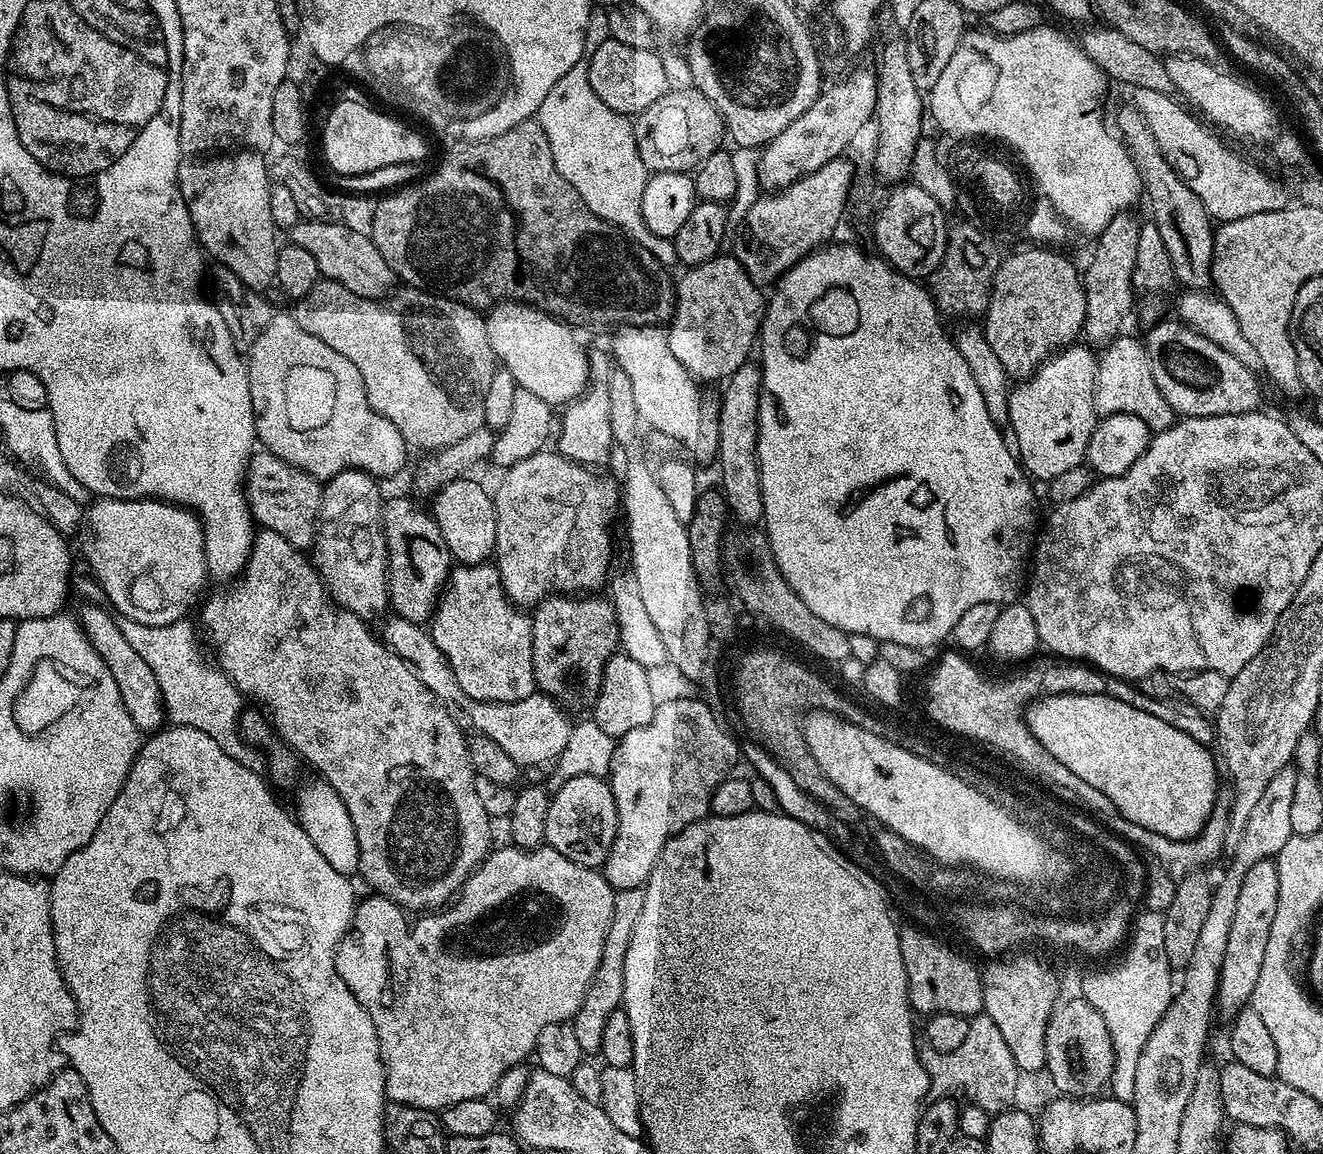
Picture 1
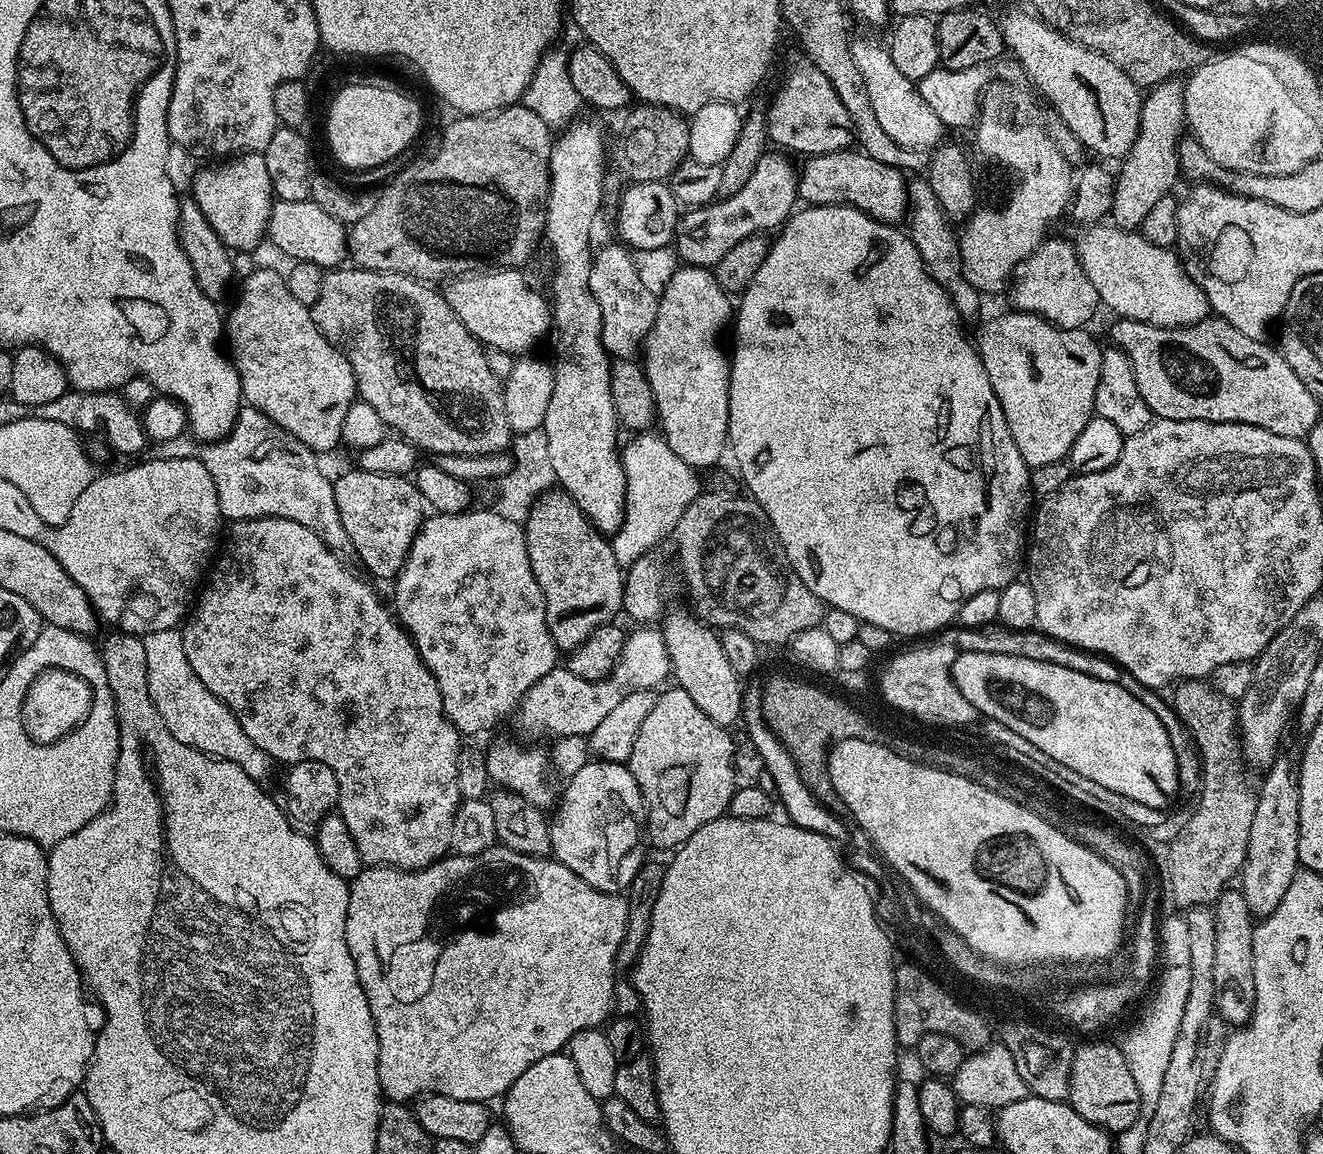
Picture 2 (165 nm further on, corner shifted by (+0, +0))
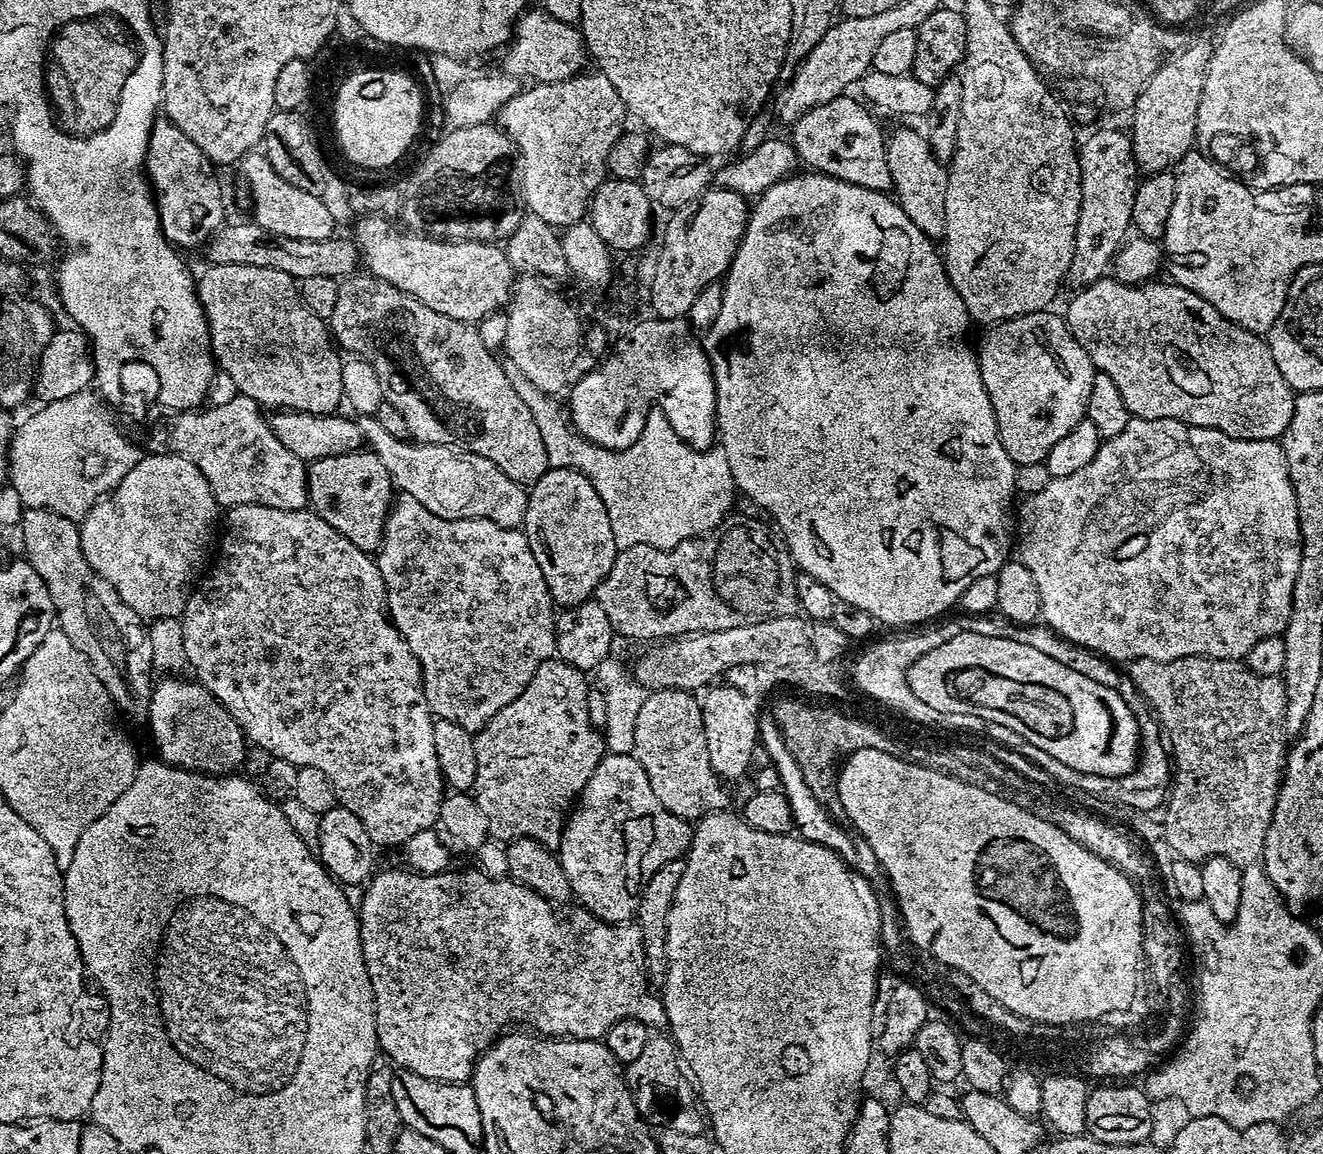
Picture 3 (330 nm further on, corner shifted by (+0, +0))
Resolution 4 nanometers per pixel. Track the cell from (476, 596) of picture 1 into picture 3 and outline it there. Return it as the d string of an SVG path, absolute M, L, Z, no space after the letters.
M400 492L389 507L388 520L384 524L384 540L374 559L384 579L384 589L388 595L388 615L392 624L402 634L404 641L410 646L414 658L418 658L420 663L426 702L433 717L458 722L458 726L475 734L482 726L486 726L486 722L490 722L490 718L494 718L494 714L498 714L498 710L502 710L502 706L510 706L510 702L514 702L514 698L518 698L518 694L526 690L530 678L534 678L534 670L538 670L542 662L556 656L557 630L552 595L546 586L546 578L542 578L542 569L538 567L538 562L534 558L534 550L530 550L530 542L519 527L507 528L485 519L440 518L430 510L426 510L425 506L410 494Z

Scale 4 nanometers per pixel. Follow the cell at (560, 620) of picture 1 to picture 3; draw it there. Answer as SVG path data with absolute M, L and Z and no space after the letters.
M548 468L531 483L527 489L527 498L522 530L530 542L530 550L534 550L538 567L542 569L542 578L546 578L553 605L561 609L573 608L593 599L602 578L610 574L610 566L614 566L618 551L614 542L614 530L610 530L610 514L606 514L606 506L602 498L598 498L598 490L590 478L581 472L575 472L573 468Z

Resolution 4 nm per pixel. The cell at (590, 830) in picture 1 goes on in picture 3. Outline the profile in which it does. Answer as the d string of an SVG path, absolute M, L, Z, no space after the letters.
M605 755L600 761L599 766L594 770L594 774L586 782L586 786L581 790L580 795L569 811L564 822L564 833L560 835L560 847L558 855L562 870L566 870L566 878L572 887L572 895L587 910L592 912L598 919L605 920L607 924L626 924L629 923L636 915L636 907L640 905L640 889L645 880L649 880L663 864L669 864L670 861L683 857L687 853L688 847L692 844L693 825L689 821L671 816L664 809L662 802L658 802L658 794L654 794L654 786L650 786L650 778L646 778L646 770L637 762L635 755L630 756L613 756Z

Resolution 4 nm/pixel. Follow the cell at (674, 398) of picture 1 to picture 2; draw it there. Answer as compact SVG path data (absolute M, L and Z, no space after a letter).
M621 243L610 244L593 255L590 288L598 301L602 315L603 346L611 357L631 359L635 357L650 328L657 318L659 297L639 281L631 251Z

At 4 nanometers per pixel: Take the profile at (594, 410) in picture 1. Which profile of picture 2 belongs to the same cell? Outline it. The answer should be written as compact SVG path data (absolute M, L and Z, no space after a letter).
M577 118L567 125L555 137L552 145L552 153L548 156L548 199L546 207L542 212L542 232L546 237L546 244L552 247L552 252L556 255L556 273L552 276L552 296L550 295L550 340L556 343L556 360L554 359L554 390L550 390L550 406L546 406L546 418L544 419L543 430L547 439L547 453L550 454L551 465L554 466L554 474L556 475L555 483L559 485L563 491L582 510L582 514L586 514L586 518L597 532L601 534L615 534L620 529L624 521L624 507L626 506L626 474L624 473L624 461L622 459L621 449L616 448L616 428L618 429L618 421L616 411L614 410L614 398L610 394L610 374L612 366L610 363L610 355L603 346L602 340L602 315L598 310L598 301L590 288L590 272L593 260L593 249L588 249L592 244L592 227L596 224L596 215L600 212L600 198L604 194L604 156L606 160L606 148L604 152L604 132L592 120L584 120L585 118Z

